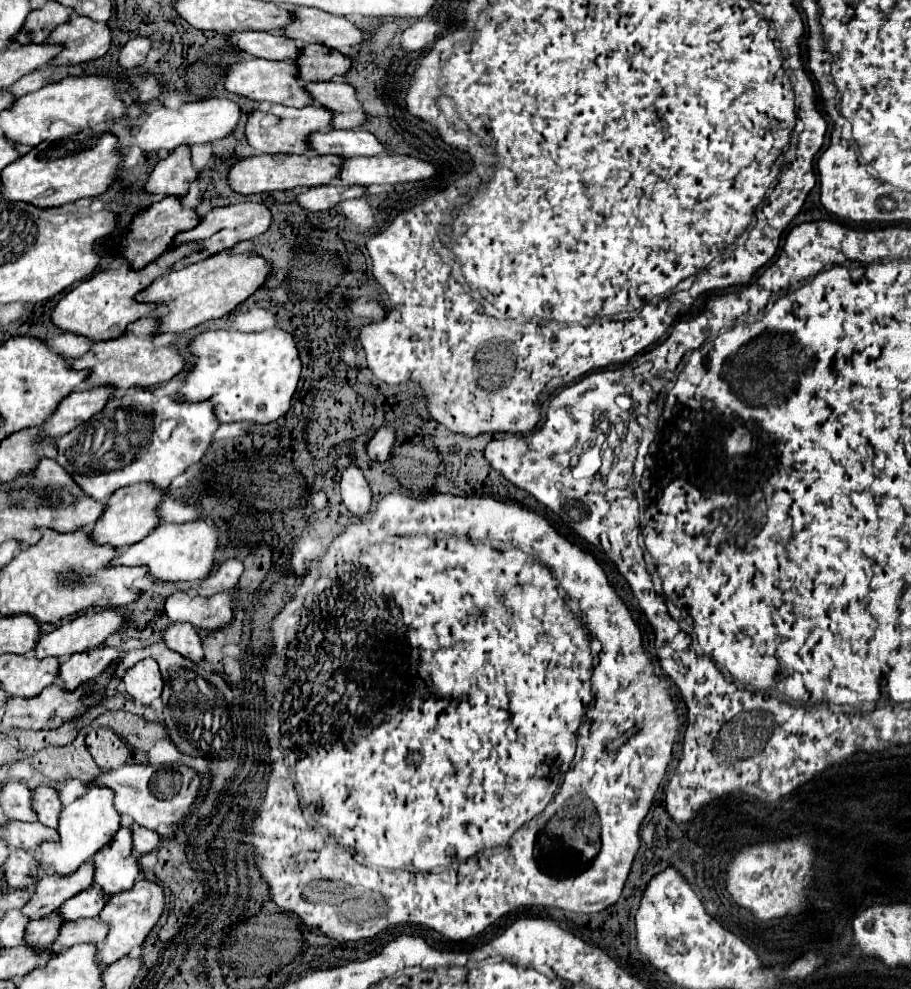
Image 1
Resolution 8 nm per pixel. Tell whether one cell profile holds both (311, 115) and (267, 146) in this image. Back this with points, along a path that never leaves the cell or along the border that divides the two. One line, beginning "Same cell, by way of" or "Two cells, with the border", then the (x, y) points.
Same cell, by way of (298, 123)

